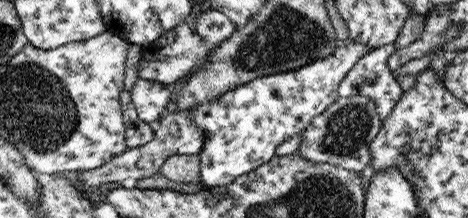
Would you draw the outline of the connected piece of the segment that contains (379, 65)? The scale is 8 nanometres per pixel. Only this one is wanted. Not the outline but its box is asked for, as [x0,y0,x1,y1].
[338,43,403,121]

